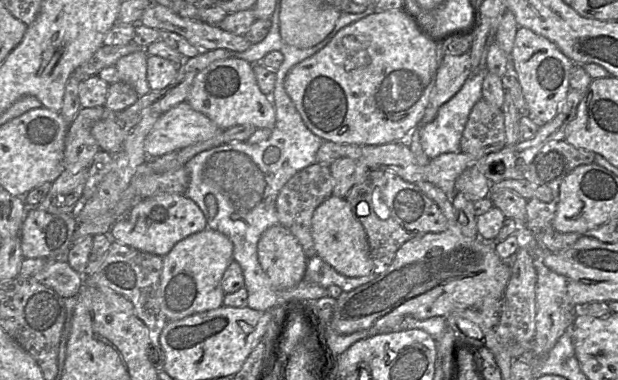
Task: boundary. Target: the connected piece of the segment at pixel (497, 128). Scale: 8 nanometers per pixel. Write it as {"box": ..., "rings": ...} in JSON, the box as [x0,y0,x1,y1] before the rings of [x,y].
{"box":[460,98,506,158],"rings":[[[481,98],[473,106],[460,141],[461,152],[475,158],[496,153],[506,146],[504,114]]]}

